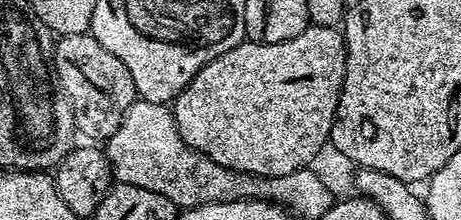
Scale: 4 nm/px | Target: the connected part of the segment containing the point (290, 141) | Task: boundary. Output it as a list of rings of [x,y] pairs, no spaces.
[[[311,25],[304,29],[304,33],[296,33],[296,37],[292,37],[288,41],[276,41],[275,43],[244,41],[240,45],[228,49],[228,53],[208,61],[208,65],[204,65],[204,69],[200,69],[200,73],[196,73],[196,77],[192,77],[190,84],[173,99],[172,110],[176,121],[176,129],[180,133],[180,137],[184,137],[188,146],[204,153],[204,157],[208,157],[216,165],[222,165],[224,169],[243,171],[249,175],[263,175],[264,177],[284,177],[284,173],[307,170],[313,164],[310,162],[321,153],[322,146],[324,148],[327,146],[330,130],[334,124],[334,114],[338,108],[338,98],[344,85],[345,72],[346,40],[343,39],[338,27],[315,27]]]

